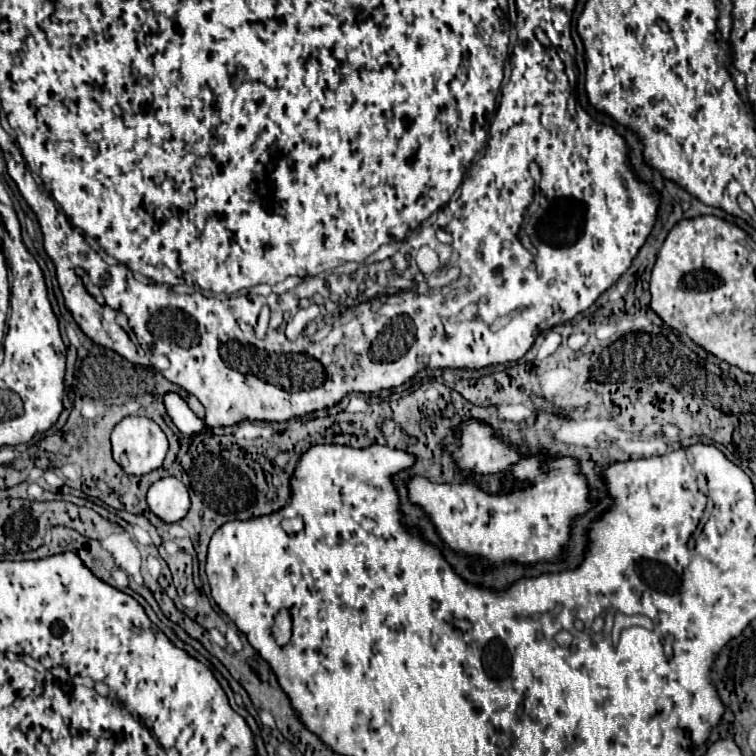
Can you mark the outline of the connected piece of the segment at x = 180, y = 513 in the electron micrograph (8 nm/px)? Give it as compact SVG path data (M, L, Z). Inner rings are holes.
M163 477L155 481L147 491L147 503L149 509L165 523L181 521L191 507L187 487L177 477Z

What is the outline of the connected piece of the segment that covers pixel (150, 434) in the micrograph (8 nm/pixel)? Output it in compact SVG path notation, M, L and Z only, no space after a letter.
M125 417L121 423L115 425L111 433L111 445L113 445L113 459L123 467L129 475L145 475L163 465L163 459L169 449L169 441L161 427L149 419L149 417Z

